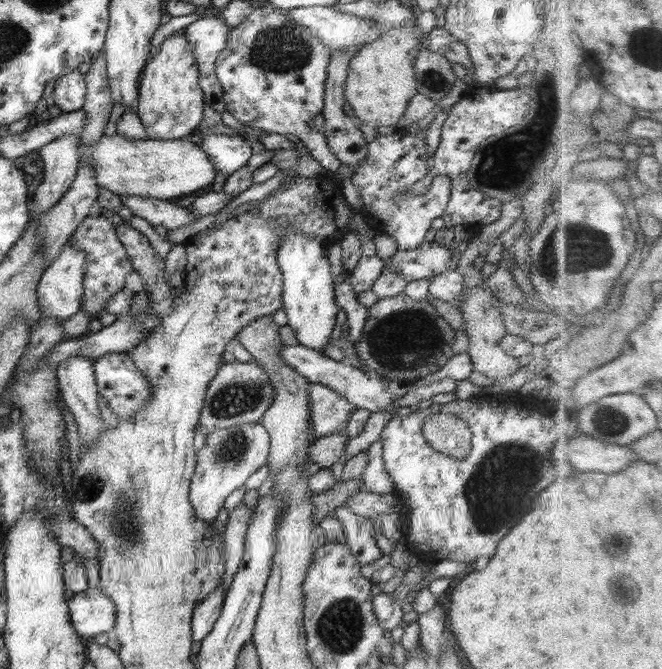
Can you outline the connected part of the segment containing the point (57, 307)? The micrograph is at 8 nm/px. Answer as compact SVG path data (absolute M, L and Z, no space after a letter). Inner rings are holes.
M70 240L66 241L60 256L44 270L37 284L37 299L41 313L63 321L83 306L83 280L85 277L86 251L77 249Z

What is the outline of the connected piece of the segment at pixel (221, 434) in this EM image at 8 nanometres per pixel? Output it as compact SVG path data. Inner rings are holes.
M246 423L219 428L207 435L202 448L198 450L197 465L192 477L189 499L198 518L213 523L226 497L244 486L247 478L267 464L271 438L261 423Z

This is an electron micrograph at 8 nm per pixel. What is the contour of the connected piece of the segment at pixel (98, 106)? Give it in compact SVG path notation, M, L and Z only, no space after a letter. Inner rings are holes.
M103 50L88 64L88 69L83 75L87 84L83 109L87 112L87 116L84 123L86 127L82 129L79 142L82 146L92 146L92 144L96 146L98 140L105 135L104 131L114 106L107 79L106 53Z

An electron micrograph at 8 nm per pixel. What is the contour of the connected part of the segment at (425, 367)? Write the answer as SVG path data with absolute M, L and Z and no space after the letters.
M402 293L378 299L367 308L362 336L356 340L355 351L361 368L392 380L415 382L440 370L453 356L455 332L437 310L426 300L416 302Z

